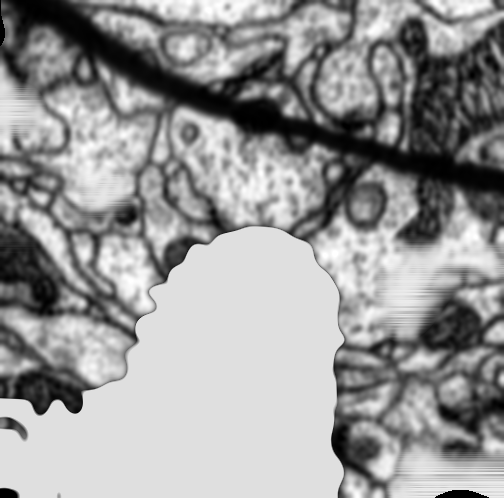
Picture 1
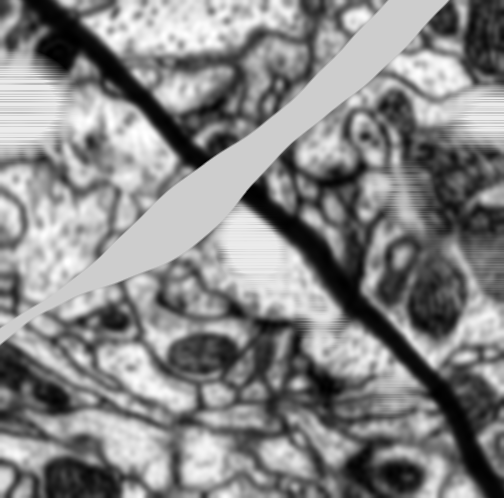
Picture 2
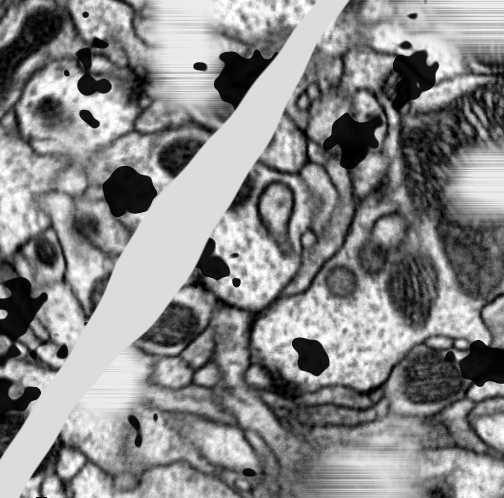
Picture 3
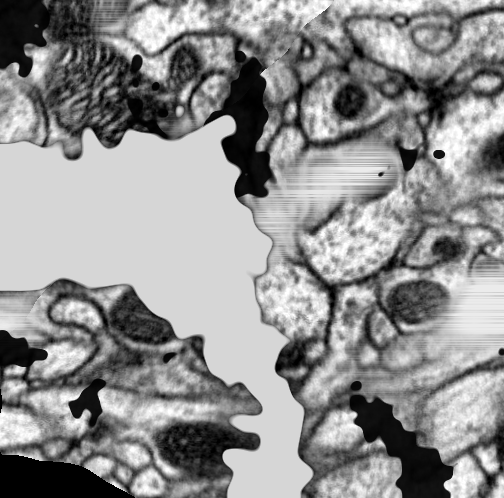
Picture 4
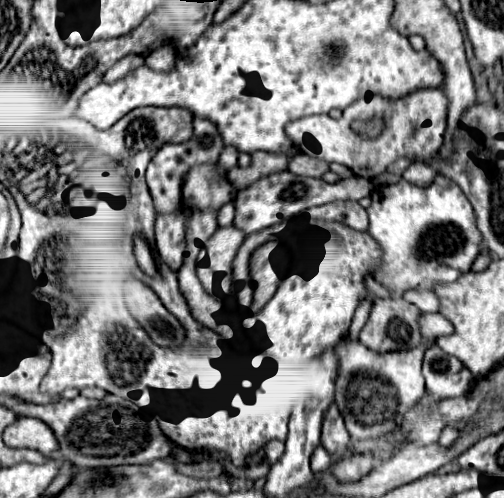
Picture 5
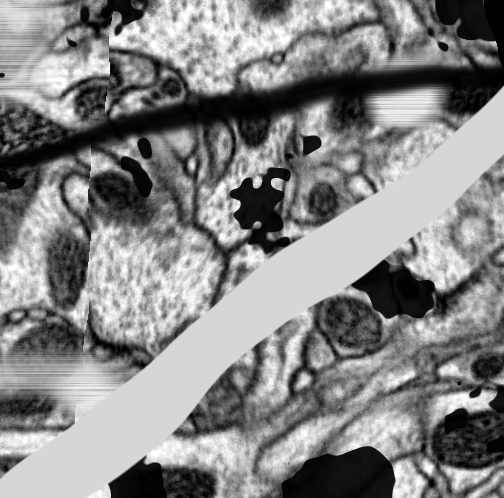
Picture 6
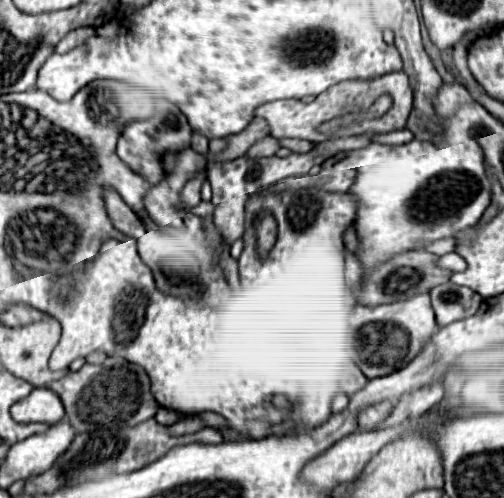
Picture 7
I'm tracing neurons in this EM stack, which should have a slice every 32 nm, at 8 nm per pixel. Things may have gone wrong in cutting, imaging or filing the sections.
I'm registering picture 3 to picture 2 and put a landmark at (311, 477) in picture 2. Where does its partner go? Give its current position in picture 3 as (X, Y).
(263, 478)

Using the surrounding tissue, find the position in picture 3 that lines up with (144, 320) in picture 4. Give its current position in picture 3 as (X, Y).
(432, 384)

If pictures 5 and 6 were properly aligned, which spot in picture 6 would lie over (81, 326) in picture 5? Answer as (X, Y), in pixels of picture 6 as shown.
(20, 236)

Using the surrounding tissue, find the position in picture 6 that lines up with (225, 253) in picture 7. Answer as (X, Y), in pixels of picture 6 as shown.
(179, 169)

